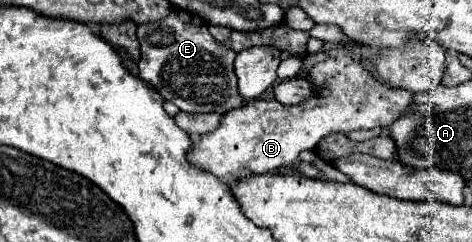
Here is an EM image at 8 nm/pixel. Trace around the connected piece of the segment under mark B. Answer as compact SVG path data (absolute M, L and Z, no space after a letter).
M331 57L323 63L317 63L309 71L309 81L319 89L319 95L311 97L311 101L305 101L301 105L281 105L275 99L253 99L245 103L241 109L233 109L223 115L219 129L213 133L207 133L201 137L199 143L195 143L193 151L189 153L189 159L193 165L197 165L203 171L209 171L221 179L227 175L243 177L243 171L251 173L269 173L275 169L283 169L285 165L293 163L297 155L303 149L315 149L315 145L331 131L349 133L357 129L375 129L375 127L389 127L393 125L401 115L405 115L413 105L413 93L405 89L393 89L389 85L381 85L377 79L369 75L369 71L361 65L357 57Z

